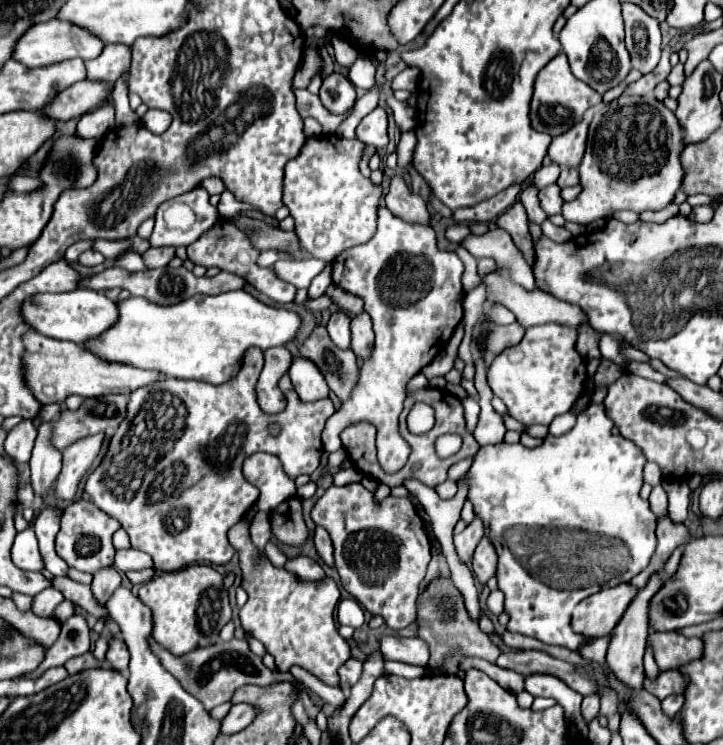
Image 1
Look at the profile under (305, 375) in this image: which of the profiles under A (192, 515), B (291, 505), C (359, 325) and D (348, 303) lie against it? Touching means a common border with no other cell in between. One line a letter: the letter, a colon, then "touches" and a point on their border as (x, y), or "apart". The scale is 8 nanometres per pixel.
A: touches (298, 396)
B: apart
C: apart
D: apart

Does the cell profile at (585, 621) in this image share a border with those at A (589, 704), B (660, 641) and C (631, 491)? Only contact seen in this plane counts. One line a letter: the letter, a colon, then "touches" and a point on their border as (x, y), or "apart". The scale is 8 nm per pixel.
A: apart
B: apart
C: touches (581, 601)

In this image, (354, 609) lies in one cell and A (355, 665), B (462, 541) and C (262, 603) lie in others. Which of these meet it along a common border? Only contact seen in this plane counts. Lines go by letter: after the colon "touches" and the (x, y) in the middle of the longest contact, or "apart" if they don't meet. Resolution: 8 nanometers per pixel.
A: apart
B: apart
C: touches (335, 612)

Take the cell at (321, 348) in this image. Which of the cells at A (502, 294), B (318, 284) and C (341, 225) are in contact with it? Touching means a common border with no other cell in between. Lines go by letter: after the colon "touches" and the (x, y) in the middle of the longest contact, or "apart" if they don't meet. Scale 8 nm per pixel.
A: apart
B: apart
C: apart

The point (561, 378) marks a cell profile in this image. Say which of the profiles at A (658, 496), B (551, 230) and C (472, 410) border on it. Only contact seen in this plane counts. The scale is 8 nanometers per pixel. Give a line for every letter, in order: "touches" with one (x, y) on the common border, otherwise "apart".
A: apart
B: apart
C: apart

